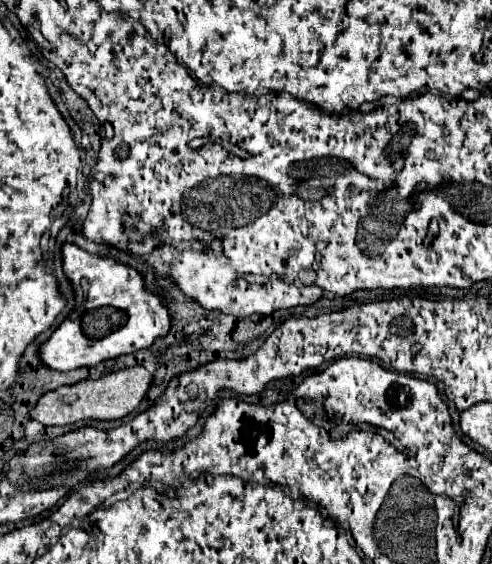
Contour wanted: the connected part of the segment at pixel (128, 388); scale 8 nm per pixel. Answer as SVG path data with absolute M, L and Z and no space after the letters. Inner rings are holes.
M132 366L126 370L118 370L118 372L110 372L104 374L96 380L88 378L88 380L80 380L76 384L70 386L62 386L56 388L54 392L46 392L42 396L42 400L38 400L38 404L30 410L30 418L50 426L50 424L74 424L78 420L116 420L116 418L124 418L126 414L130 414L134 408L138 408L138 404L142 402L148 386L150 386L152 374L144 368L144 366ZM62 396L74 396L72 404L62 404Z

